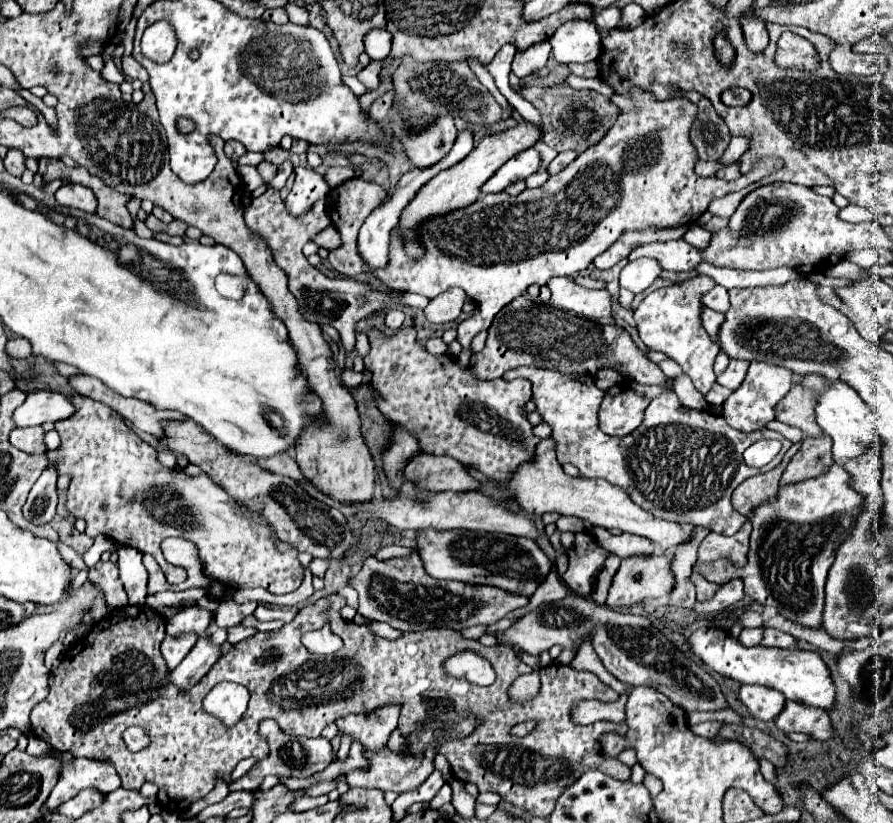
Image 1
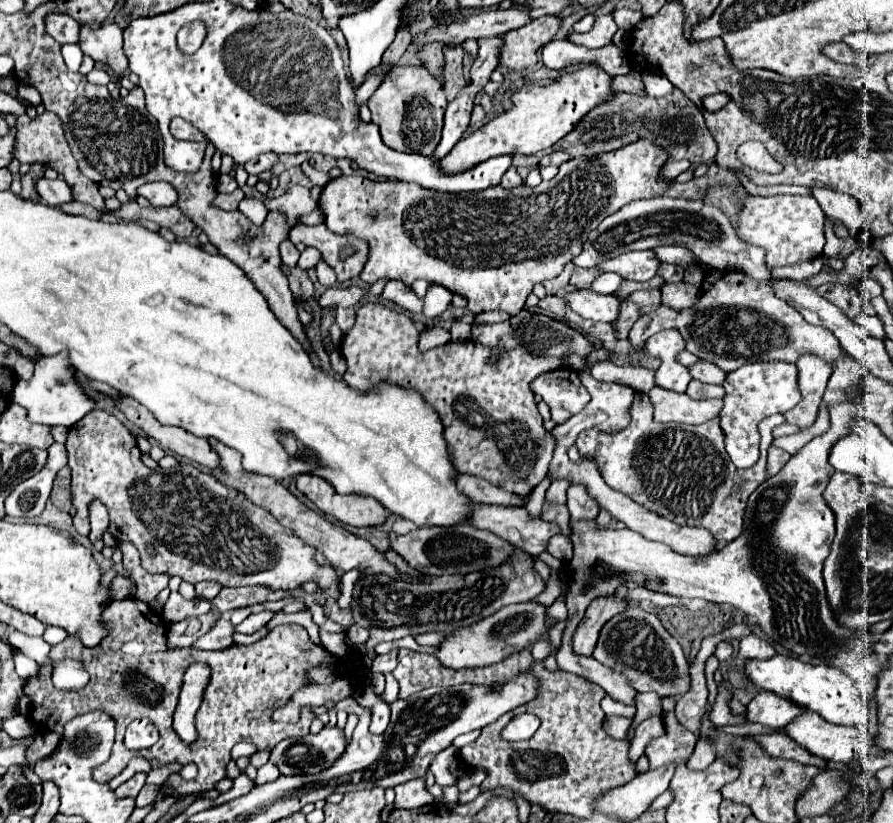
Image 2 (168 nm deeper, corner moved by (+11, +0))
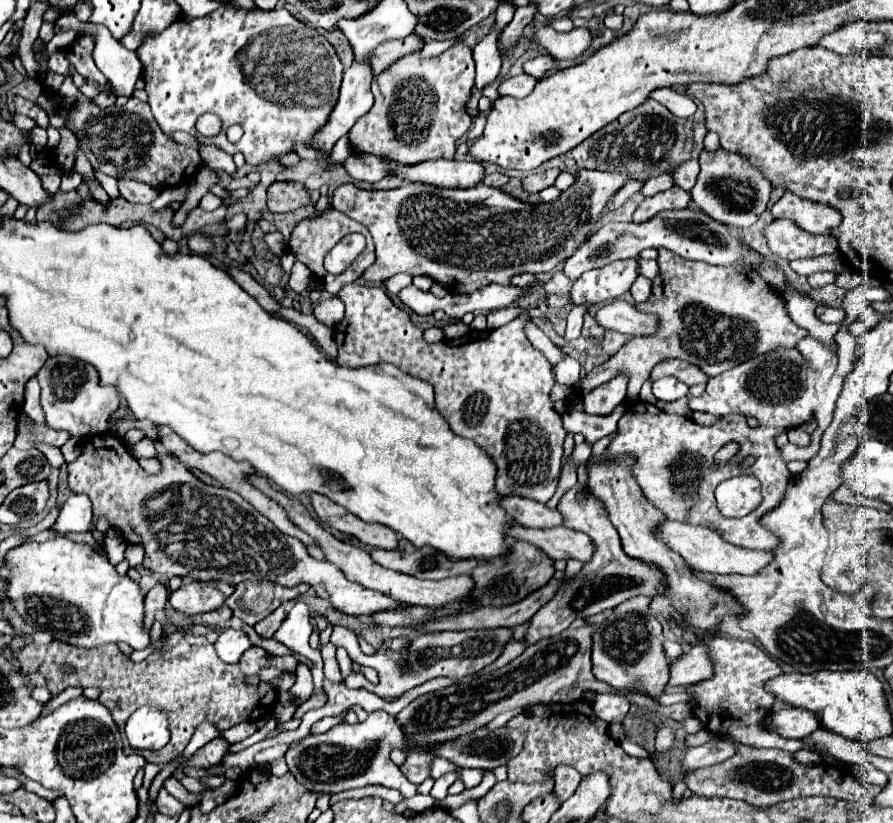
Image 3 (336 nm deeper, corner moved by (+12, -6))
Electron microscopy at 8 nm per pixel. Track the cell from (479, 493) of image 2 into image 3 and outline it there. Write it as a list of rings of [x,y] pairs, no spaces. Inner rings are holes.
[[[503,497],[501,505],[505,511],[523,527],[533,527],[533,529],[549,529],[549,527],[559,527],[563,525],[563,515],[557,509],[549,509],[543,503],[537,503],[533,499],[525,497]]]

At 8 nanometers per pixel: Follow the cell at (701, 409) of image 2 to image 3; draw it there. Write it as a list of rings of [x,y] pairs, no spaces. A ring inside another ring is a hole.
[[[679,399],[677,403],[657,403],[659,409],[663,409],[665,413],[677,413],[677,415],[689,415],[687,409],[687,399]]]

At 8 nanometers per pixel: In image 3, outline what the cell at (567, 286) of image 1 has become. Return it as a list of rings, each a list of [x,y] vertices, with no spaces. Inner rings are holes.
[[[621,299],[601,307],[597,313],[597,323],[603,329],[613,329],[631,337],[651,337],[659,327],[657,315],[637,311],[633,305]]]

